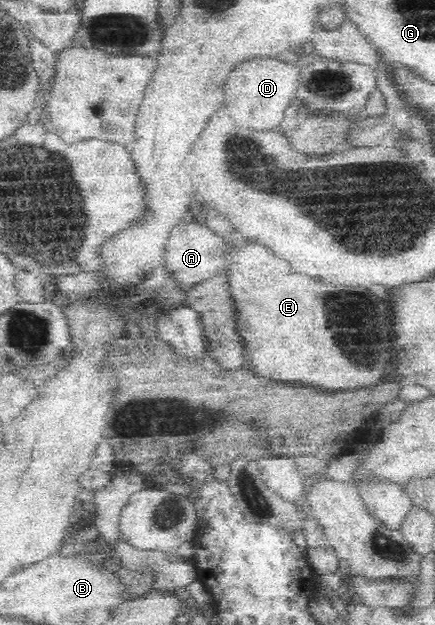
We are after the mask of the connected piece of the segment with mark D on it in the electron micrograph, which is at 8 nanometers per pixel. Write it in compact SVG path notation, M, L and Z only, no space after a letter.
M251 58L239 64L225 82L227 108L231 108L231 118L235 124L251 130L273 130L279 126L289 102L295 96L300 69L279 62L277 58Z

